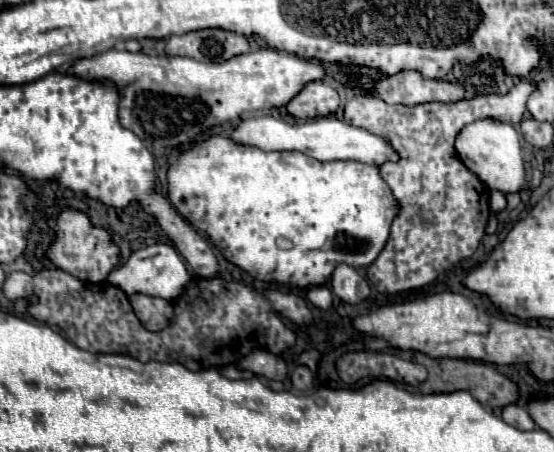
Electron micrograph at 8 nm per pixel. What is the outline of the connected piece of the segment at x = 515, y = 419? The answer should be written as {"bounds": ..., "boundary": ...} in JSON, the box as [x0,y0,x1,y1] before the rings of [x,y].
{"bounds":[503,405,537,431],"boundary":[[[507,405],[503,409],[503,421],[509,423],[511,427],[515,427],[515,429],[521,429],[521,431],[533,431],[537,427],[533,423],[531,415],[523,407],[519,407],[519,405]]]}

